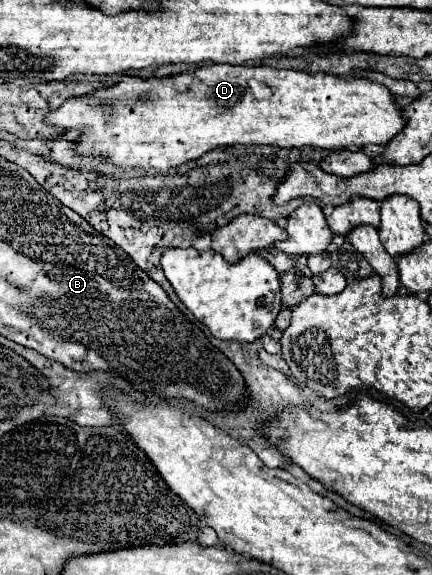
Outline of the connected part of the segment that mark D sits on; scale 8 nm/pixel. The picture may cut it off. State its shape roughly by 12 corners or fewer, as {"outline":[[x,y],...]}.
{"outline":[[265,65],[123,77],[47,121],[167,173],[235,143],[385,145],[369,79]]}

